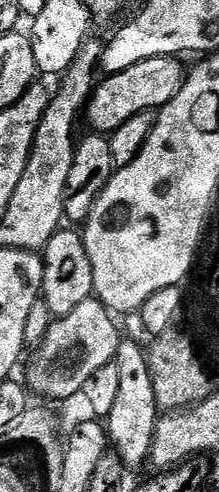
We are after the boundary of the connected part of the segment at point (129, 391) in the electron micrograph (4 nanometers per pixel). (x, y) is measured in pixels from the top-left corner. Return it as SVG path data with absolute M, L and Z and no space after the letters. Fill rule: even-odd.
M119 341L118 354L113 362L120 368L120 389L112 403L112 412L104 419L109 445L123 466L146 466L150 456L150 441L154 435L154 425L158 423L160 409L153 391L152 377L149 376L147 351L134 342Z

